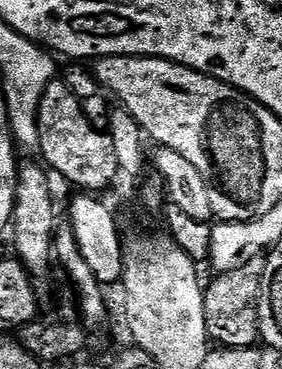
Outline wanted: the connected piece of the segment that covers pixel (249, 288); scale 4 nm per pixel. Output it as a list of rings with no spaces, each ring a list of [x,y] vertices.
[[[254,257],[230,272],[218,275],[206,287],[204,298],[204,322],[210,339],[223,348],[250,348],[260,339],[258,302],[261,300],[262,275],[265,263],[262,257]]]

